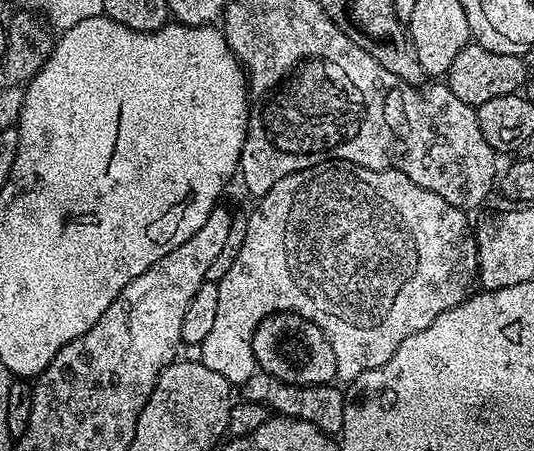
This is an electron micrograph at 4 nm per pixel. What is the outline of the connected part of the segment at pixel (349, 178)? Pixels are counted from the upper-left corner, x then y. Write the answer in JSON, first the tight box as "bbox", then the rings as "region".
{"bbox":[199,161,478,385],"region":[[[333,161],[330,163],[320,163],[317,167],[302,169],[290,177],[282,177],[270,193],[259,196],[256,208],[252,215],[247,216],[246,237],[242,241],[242,249],[238,249],[238,257],[234,257],[234,265],[222,277],[218,283],[218,314],[214,320],[214,326],[210,329],[210,334],[204,343],[199,344],[202,351],[201,363],[206,365],[206,369],[214,369],[214,373],[222,373],[226,381],[233,385],[243,385],[250,381],[250,377],[255,375],[258,368],[252,342],[254,333],[258,325],[266,317],[270,317],[279,311],[292,311],[296,315],[301,315],[310,320],[322,333],[326,333],[326,341],[330,341],[330,349],[334,349],[336,358],[336,379],[341,384],[353,383],[362,373],[370,369],[379,369],[398,353],[398,345],[406,341],[406,337],[414,337],[414,333],[422,333],[434,321],[434,317],[442,317],[450,309],[454,309],[463,303],[469,295],[473,294],[478,283],[477,270],[477,247],[474,238],[473,228],[469,225],[468,219],[461,208],[450,205],[450,201],[442,201],[438,193],[430,193],[430,189],[422,189],[406,173],[397,171],[368,171],[364,167],[359,167],[353,163],[342,163]]]}

